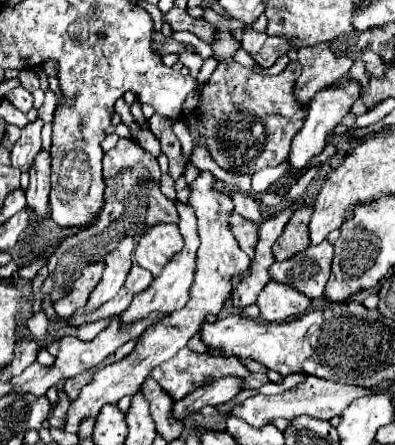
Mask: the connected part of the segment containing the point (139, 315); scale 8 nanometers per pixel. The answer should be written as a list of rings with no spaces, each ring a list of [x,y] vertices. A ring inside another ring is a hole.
[[[174,200],[174,206],[178,210],[178,228],[184,236],[184,248],[178,254],[178,258],[174,258],[174,262],[166,264],[166,268],[162,270],[162,274],[156,278],[156,282],[152,282],[150,290],[144,290],[142,294],[136,294],[132,304],[120,314],[120,322],[122,324],[134,324],[140,320],[146,320],[152,312],[160,312],[164,316],[170,316],[174,310],[180,310],[186,302],[188,302],[188,290],[192,286],[194,280],[194,266],[196,266],[196,250],[198,250],[198,224],[196,224],[196,214],[194,208],[190,204],[184,204],[182,200]]]

